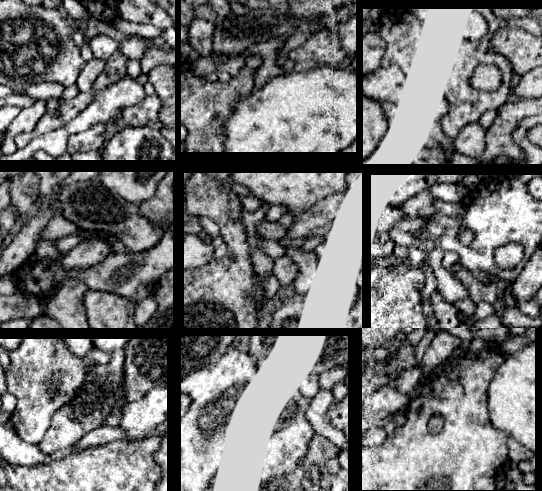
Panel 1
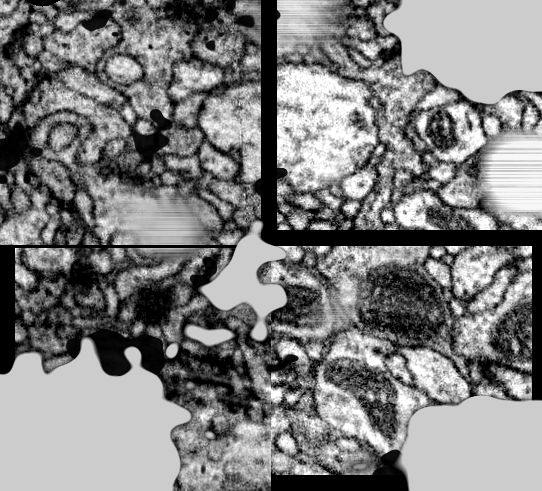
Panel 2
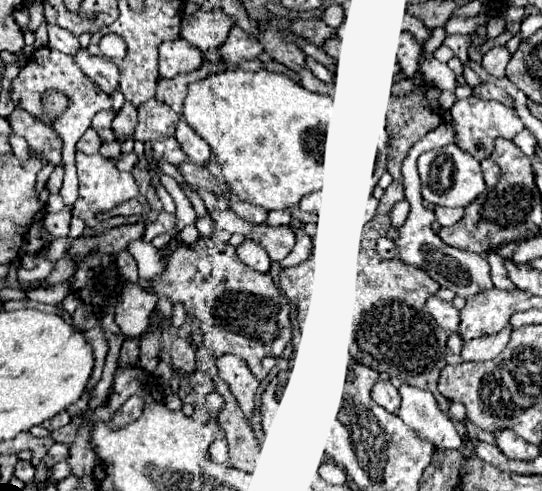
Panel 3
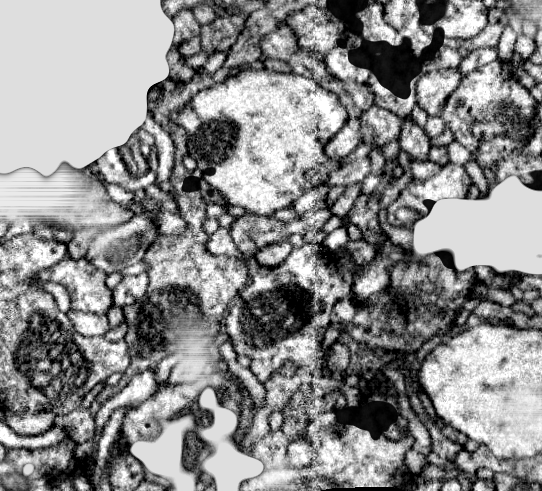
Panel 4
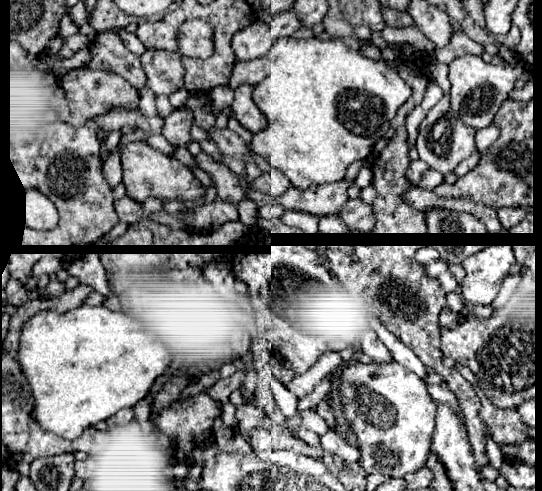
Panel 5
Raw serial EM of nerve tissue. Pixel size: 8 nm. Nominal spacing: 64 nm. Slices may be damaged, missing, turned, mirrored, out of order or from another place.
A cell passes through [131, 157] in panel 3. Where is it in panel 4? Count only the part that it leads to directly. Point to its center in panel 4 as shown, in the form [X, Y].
[420, 170]

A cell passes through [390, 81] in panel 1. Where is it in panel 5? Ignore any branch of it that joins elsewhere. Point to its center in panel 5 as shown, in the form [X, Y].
[255, 41]

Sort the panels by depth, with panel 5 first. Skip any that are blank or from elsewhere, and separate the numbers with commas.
5, 4, 3, 2, 1

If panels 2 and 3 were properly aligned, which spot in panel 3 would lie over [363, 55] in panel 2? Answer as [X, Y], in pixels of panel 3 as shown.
[327, 74]

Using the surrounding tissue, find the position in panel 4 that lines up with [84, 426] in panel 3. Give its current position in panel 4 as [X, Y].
[427, 437]

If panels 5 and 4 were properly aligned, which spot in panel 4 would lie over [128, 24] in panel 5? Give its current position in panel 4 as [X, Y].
[470, 50]

